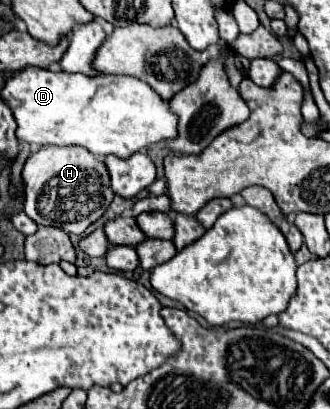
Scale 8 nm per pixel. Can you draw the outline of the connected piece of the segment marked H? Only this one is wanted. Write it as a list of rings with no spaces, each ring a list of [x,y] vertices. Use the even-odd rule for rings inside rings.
[[[45,146],[31,152],[23,166],[23,180],[25,214],[39,226],[57,226],[67,230],[67,234],[83,234],[89,224],[103,216],[113,200],[109,174],[105,174],[101,158],[79,146]]]

